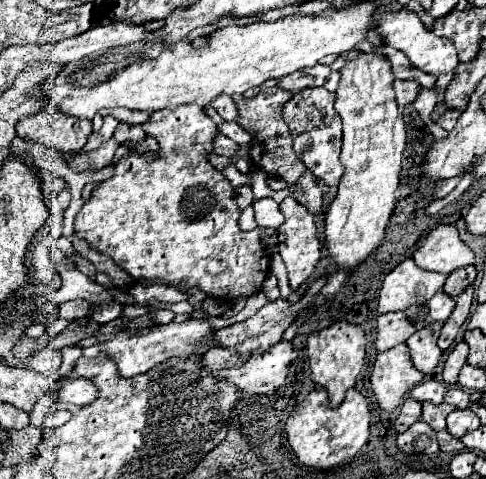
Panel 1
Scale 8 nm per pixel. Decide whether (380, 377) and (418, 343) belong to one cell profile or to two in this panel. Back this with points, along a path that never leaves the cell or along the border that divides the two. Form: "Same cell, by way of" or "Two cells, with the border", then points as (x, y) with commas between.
Two cells, with the border (407, 343), (415, 368), (417, 368), (419, 372), (422, 372), (427, 376)

